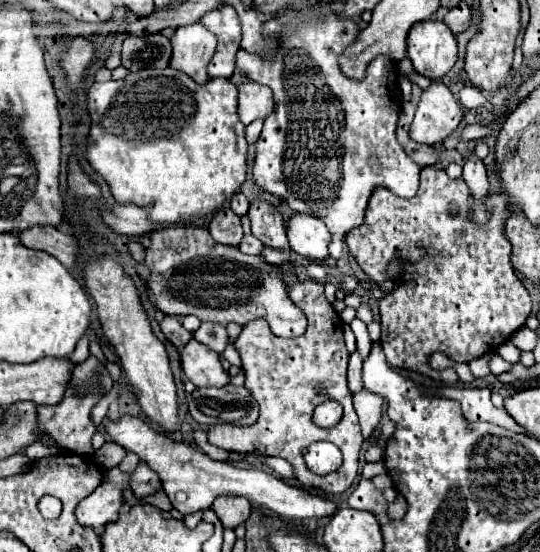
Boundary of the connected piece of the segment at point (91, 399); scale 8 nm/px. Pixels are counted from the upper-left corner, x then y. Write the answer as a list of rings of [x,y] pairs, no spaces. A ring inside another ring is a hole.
[[[89,355],[83,363],[77,363],[71,369],[71,377],[69,377],[69,383],[65,387],[65,395],[63,395],[61,403],[41,405],[37,409],[39,431],[43,435],[51,435],[61,449],[73,451],[73,453],[83,455],[83,457],[93,455],[95,449],[91,445],[91,437],[97,433],[97,427],[91,421],[91,409],[103,399],[103,395],[107,395],[111,391],[111,387],[113,387],[113,379],[111,379],[107,367],[95,355]]]

